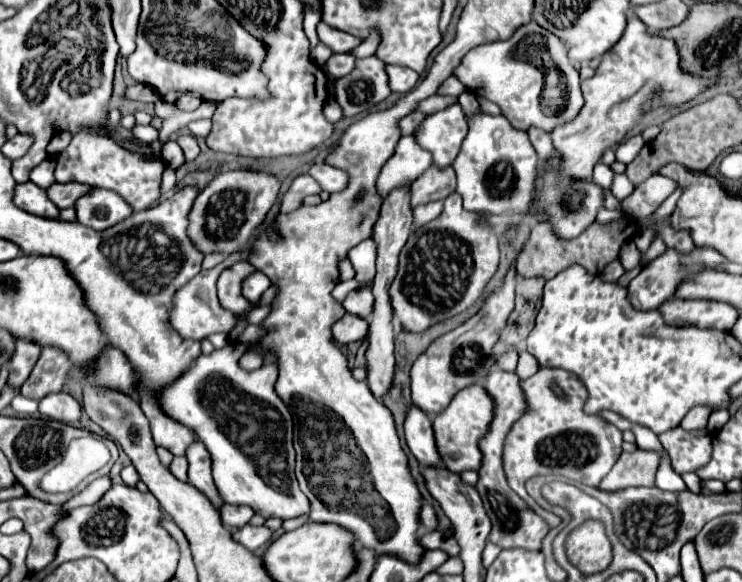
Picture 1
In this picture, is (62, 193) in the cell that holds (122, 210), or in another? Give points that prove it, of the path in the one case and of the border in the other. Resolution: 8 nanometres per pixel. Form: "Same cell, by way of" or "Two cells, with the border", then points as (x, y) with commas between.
Two cells, with the border (74, 207), (76, 205), (76, 202), (78, 201), (78, 198), (80, 198), (80, 196), (83, 196), (84, 194), (87, 194), (91, 190), (91, 187)

